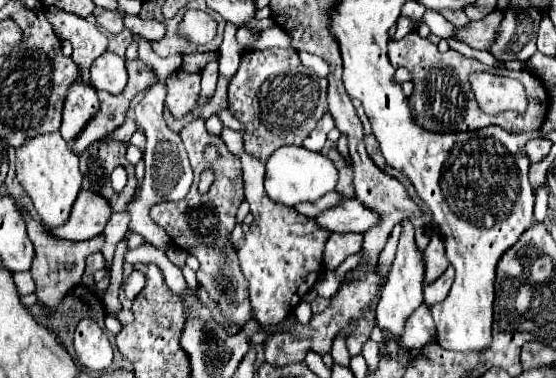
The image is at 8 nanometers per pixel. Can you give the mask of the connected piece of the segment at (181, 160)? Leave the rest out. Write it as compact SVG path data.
M139 40L139 56L143 56L143 60L147 60L147 64L151 64L151 68L155 68L155 76L159 76L159 84L155 84L153 88L147 90L145 98L135 106L135 116L137 116L137 124L143 128L145 136L147 136L147 144L145 144L145 176L143 182L139 186L139 190L133 194L131 202L127 204L127 212L131 216L129 220L129 232L137 232L143 234L147 242L151 242L153 246L157 246L159 250L167 250L171 246L169 236L151 220L149 216L149 208L165 202L165 200L181 200L187 196L191 182L193 182L193 170L187 158L187 152L183 148L183 142L179 138L179 134L171 132L163 120L163 104L165 104L165 94L167 88L163 88L163 80L181 64L181 56L169 56L169 58L159 58L151 44L147 44L145 40Z

